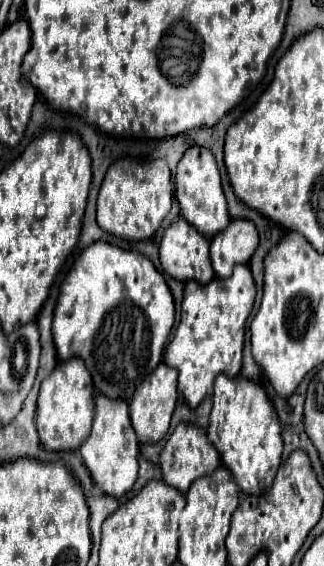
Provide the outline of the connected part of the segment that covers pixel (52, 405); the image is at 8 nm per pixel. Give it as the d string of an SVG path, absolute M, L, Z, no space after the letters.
M82 358L60 362L52 374L42 382L36 410L36 426L40 442L46 450L76 450L90 434L94 414L94 386Z

